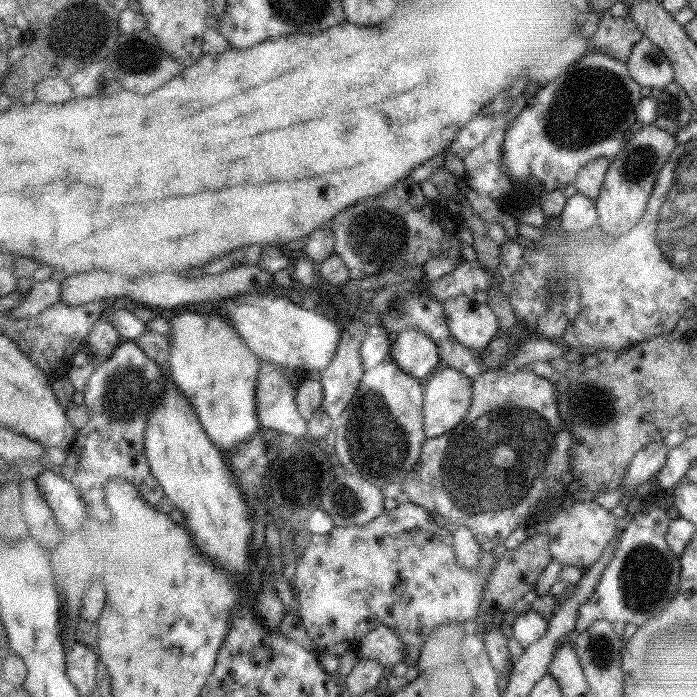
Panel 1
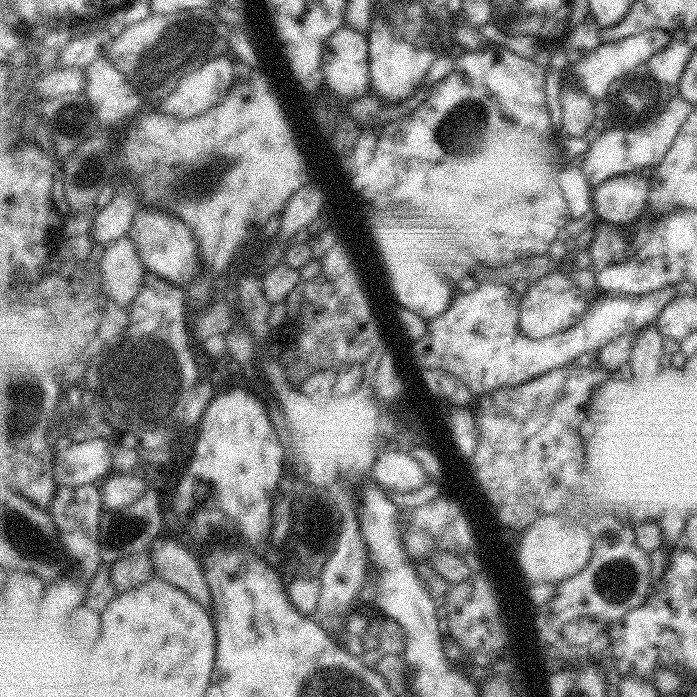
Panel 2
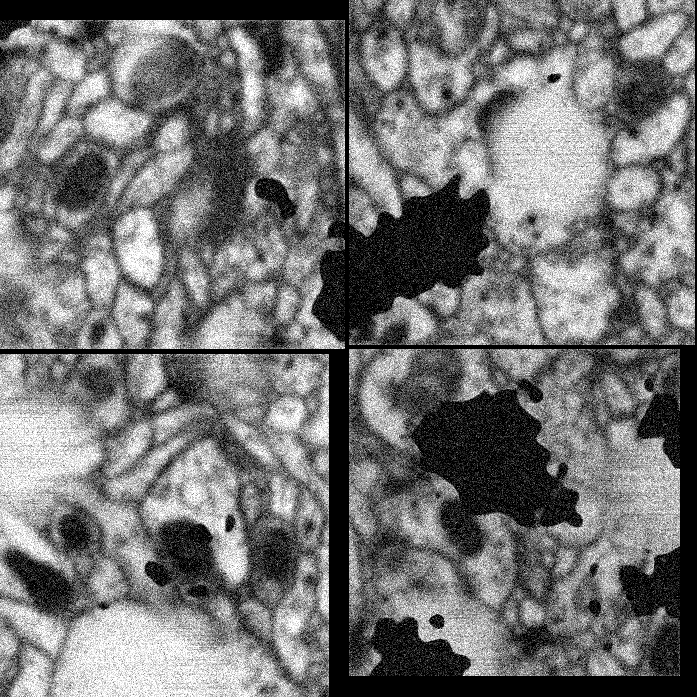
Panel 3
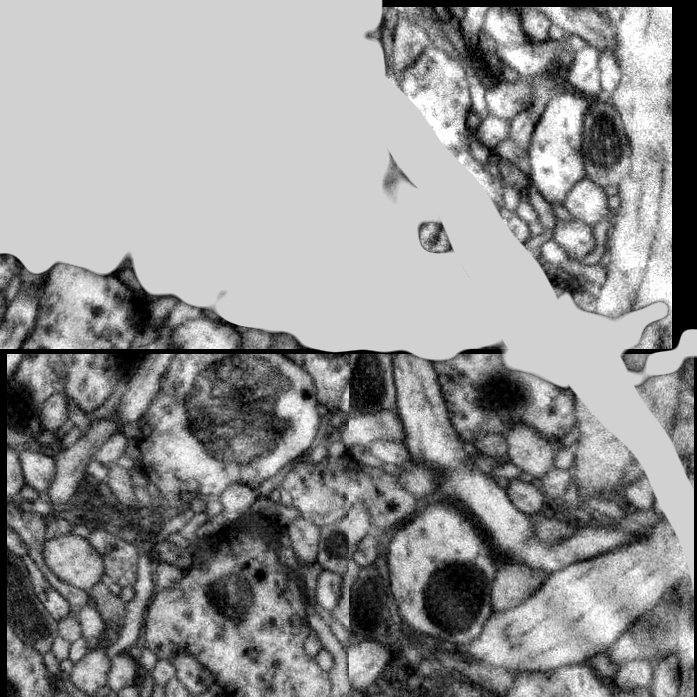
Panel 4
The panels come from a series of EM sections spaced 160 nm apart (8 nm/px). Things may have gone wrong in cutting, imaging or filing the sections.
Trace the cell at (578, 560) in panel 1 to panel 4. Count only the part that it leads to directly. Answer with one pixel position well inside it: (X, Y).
(73, 561)

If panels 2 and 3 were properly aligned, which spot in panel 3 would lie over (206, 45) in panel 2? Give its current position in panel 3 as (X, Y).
(175, 75)

